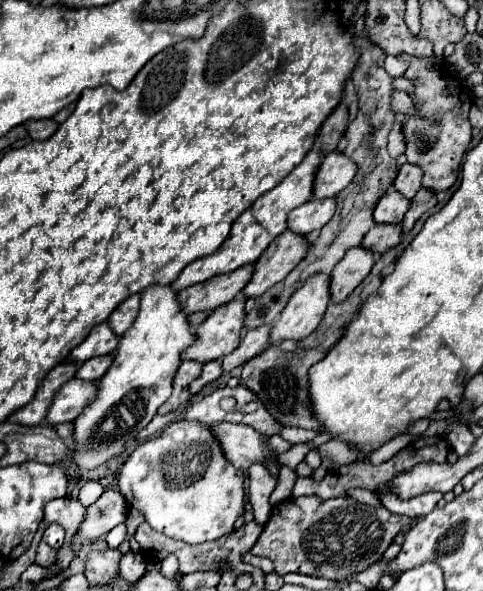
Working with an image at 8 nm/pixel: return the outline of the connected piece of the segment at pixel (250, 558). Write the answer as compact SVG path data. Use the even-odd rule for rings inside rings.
M244 553L244 561L260 567L264 573L272 573L272 571L274 571L274 563L272 563L270 559L264 559L264 557L260 559L260 557L254 557L254 555L250 555L250 553Z

